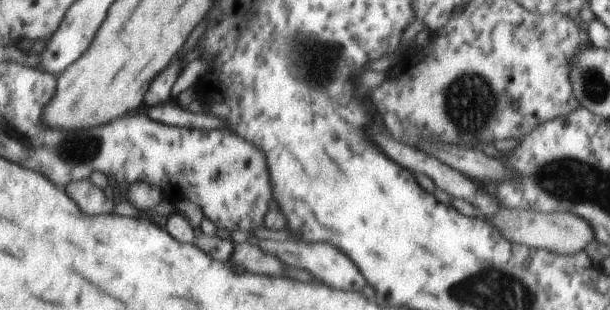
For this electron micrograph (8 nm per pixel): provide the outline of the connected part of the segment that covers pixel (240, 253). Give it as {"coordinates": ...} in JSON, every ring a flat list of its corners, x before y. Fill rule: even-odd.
{"coordinates":[[245,241,237,246,233,252,233,262,243,266,245,270,251,270,253,274,267,274,267,276,283,276,285,266,271,254,265,254,257,244,253,245]]}

